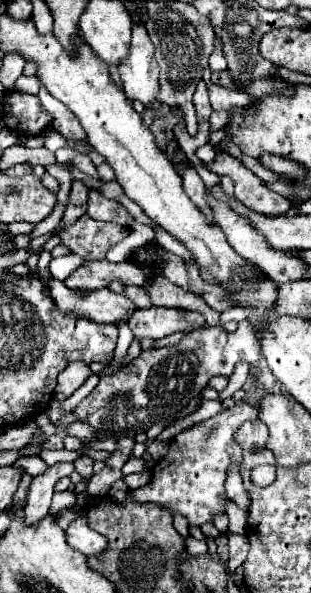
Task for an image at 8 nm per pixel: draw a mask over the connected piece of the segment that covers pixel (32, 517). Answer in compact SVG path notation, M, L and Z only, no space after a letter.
M56 463L52 467L48 467L42 475L34 477L34 481L30 485L30 497L24 507L24 519L26 519L24 523L26 525L34 525L50 515L54 485L60 477L70 477L72 471L74 471L72 463Z

